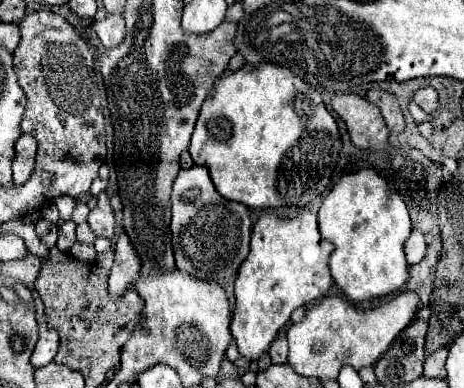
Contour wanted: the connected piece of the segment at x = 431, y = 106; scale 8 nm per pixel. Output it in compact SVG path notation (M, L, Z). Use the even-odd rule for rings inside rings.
M423 87L413 95L413 101L427 113L435 113L439 109L439 99L437 99L437 91L433 87Z

